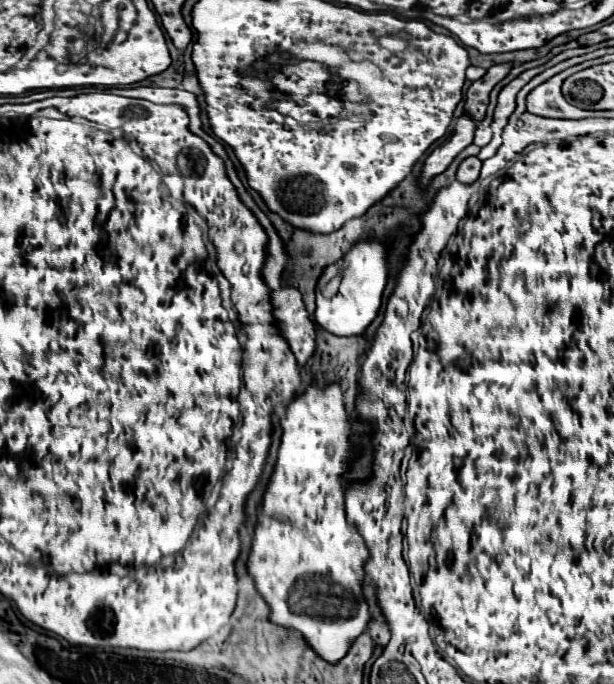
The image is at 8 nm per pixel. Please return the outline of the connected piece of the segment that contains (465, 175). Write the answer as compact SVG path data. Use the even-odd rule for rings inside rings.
M468 156L468 158L464 158L460 162L456 178L460 182L464 182L464 184L470 184L470 182L474 182L480 176L480 166L482 166L482 162L478 160L478 156Z

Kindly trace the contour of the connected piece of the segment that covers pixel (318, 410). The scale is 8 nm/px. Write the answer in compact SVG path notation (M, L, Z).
M312 383L302 396L290 402L286 418L282 420L282 444L278 462L270 478L264 502L258 510L258 524L252 540L252 552L248 558L248 570L254 576L258 592L268 600L272 620L276 624L296 628L308 640L308 644L332 664L338 662L350 648L356 636L366 632L370 620L368 606L360 594L362 590L362 564L366 562L368 550L362 538L346 524L344 494L340 474L346 472L348 460L352 458L348 440L348 414L344 412L342 392L338 384L318 386Z

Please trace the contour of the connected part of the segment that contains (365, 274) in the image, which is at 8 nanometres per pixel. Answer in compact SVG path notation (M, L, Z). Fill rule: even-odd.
M360 240L358 244L354 244L354 248L344 256L346 266L340 270L340 286L338 292L330 298L326 298L322 294L324 286L326 286L326 268L322 272L322 276L318 278L316 284L316 312L314 318L318 322L318 326L328 324L328 332L342 336L344 334L344 324L350 324L352 330L358 330L358 334L362 334L368 324L376 318L378 308L380 308L380 296L384 292L386 286L386 276L388 276L388 266L386 266L386 248L382 242L378 240Z

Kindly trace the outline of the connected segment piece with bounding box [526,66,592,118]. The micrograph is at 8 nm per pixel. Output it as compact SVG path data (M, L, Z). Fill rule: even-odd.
M574 66L574 68L568 68L556 76L552 76L550 80L546 80L544 84L536 86L528 98L526 98L526 104L528 104L528 112L530 114L538 114L538 116L544 116L544 118L586 118L586 116L592 116L592 112L586 112L586 110L580 110L576 106L570 106L562 92L560 92L560 86L562 86L562 80L574 72L578 72L580 68Z

